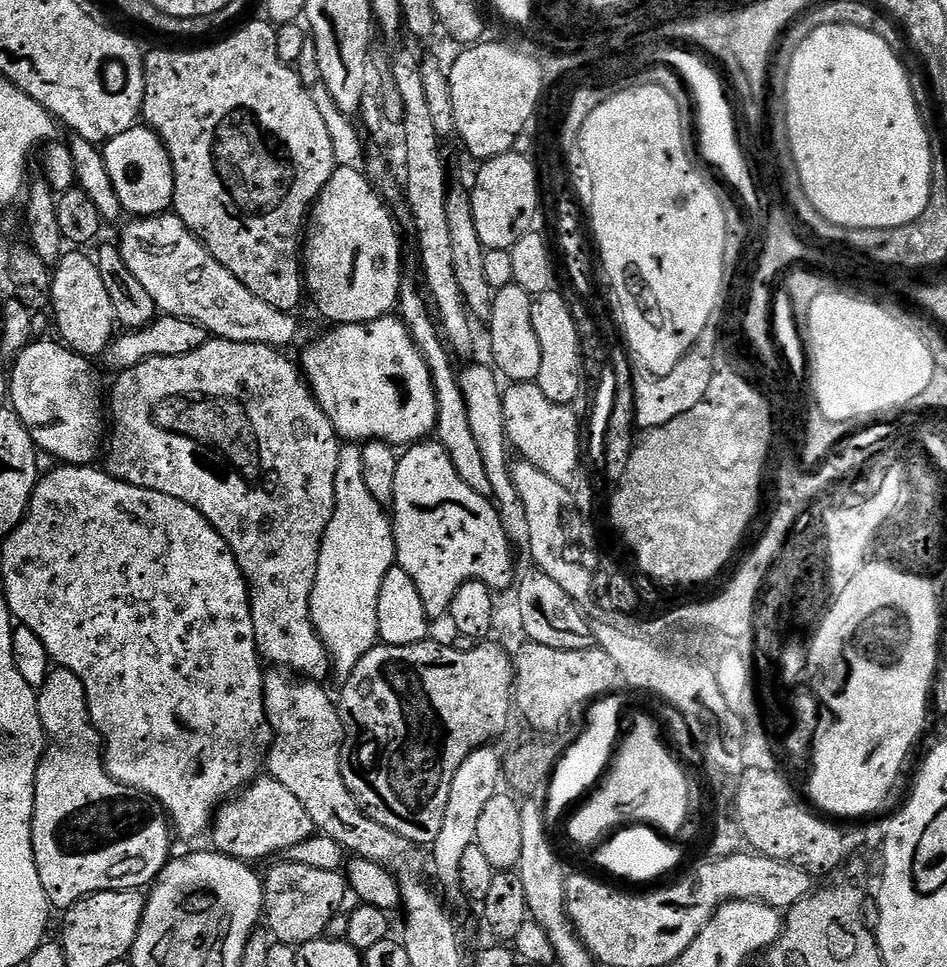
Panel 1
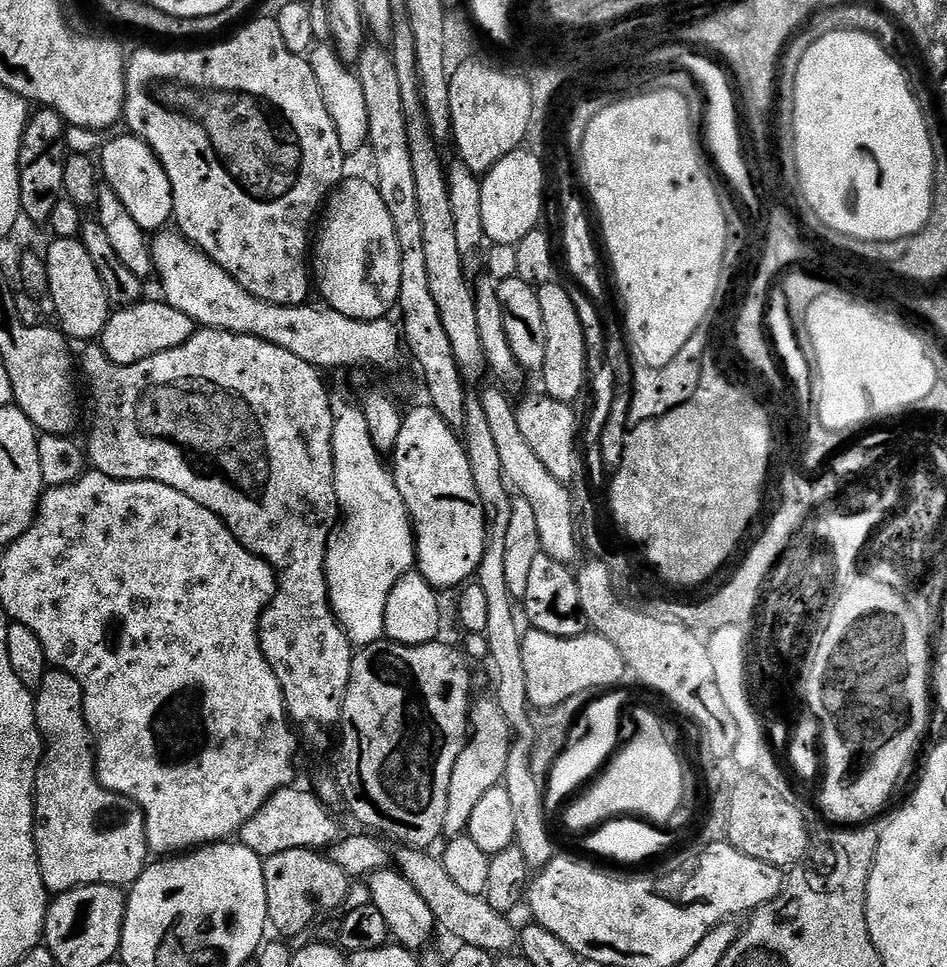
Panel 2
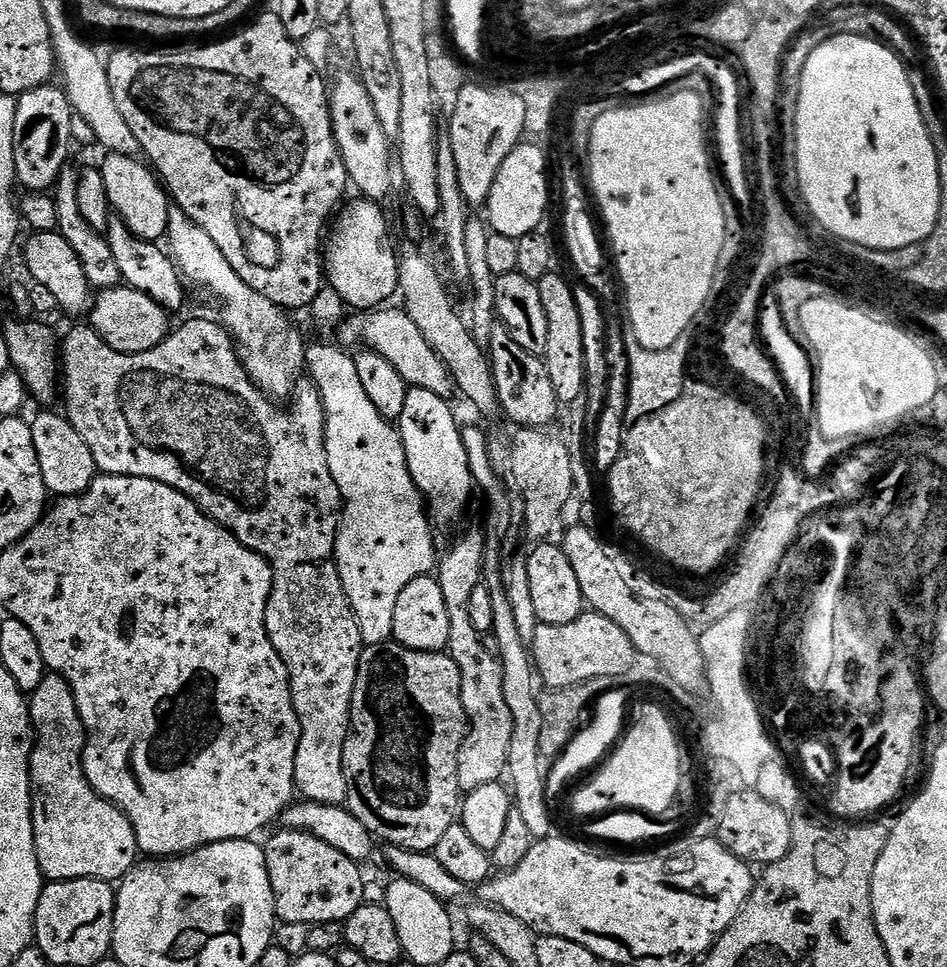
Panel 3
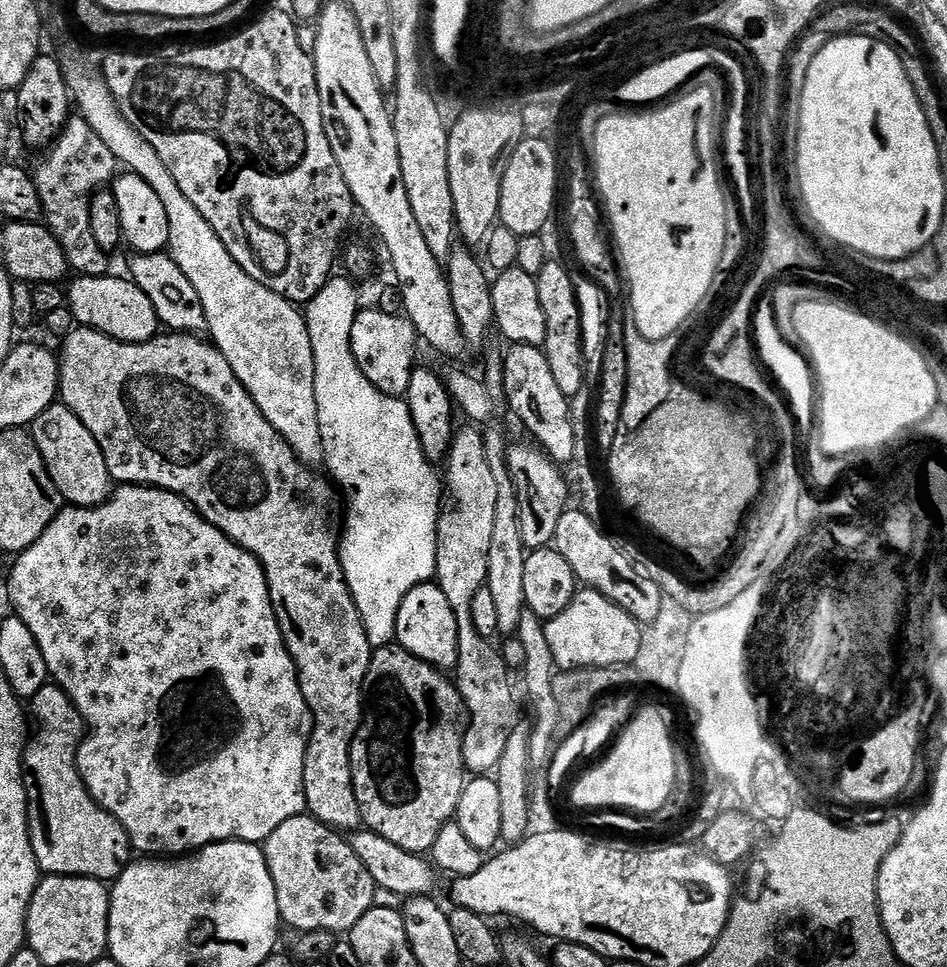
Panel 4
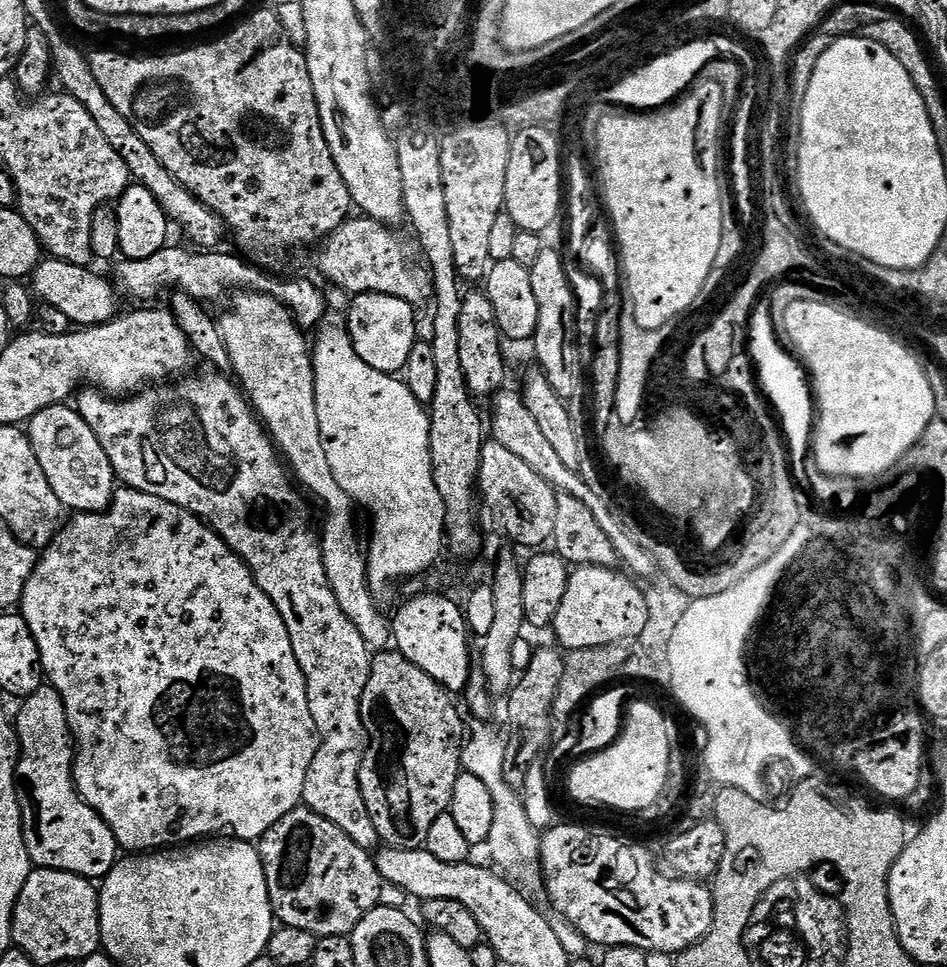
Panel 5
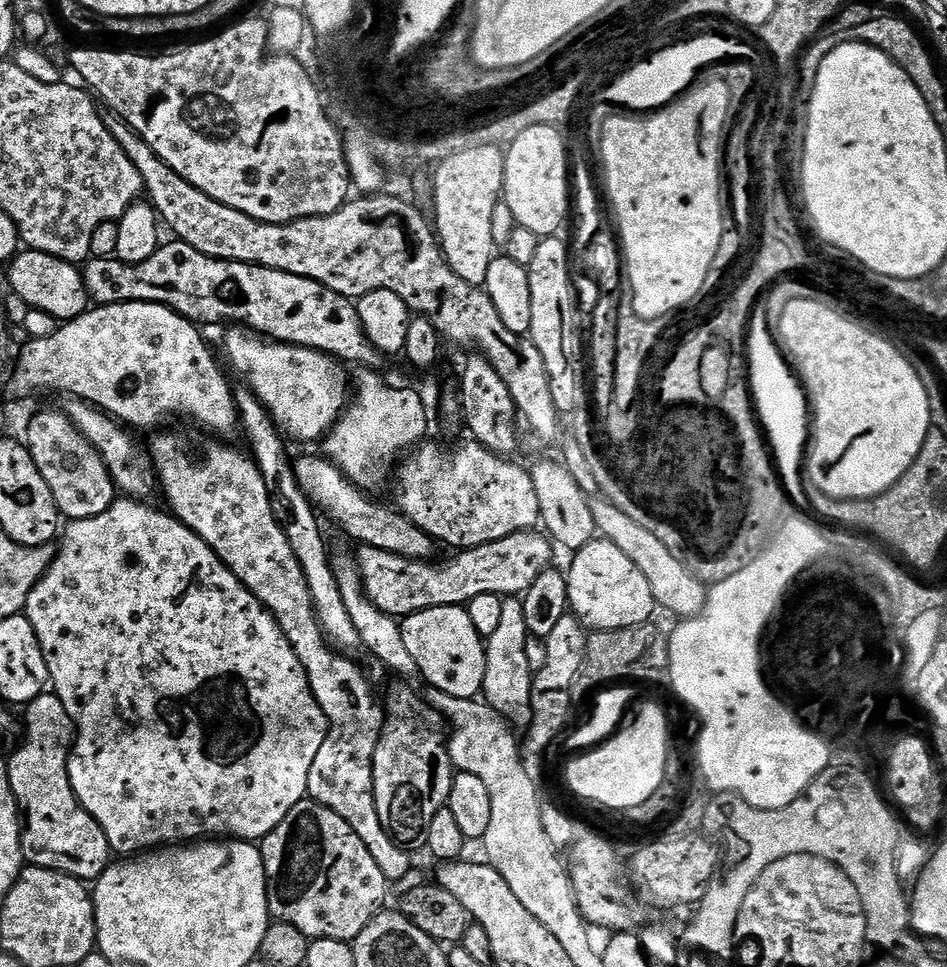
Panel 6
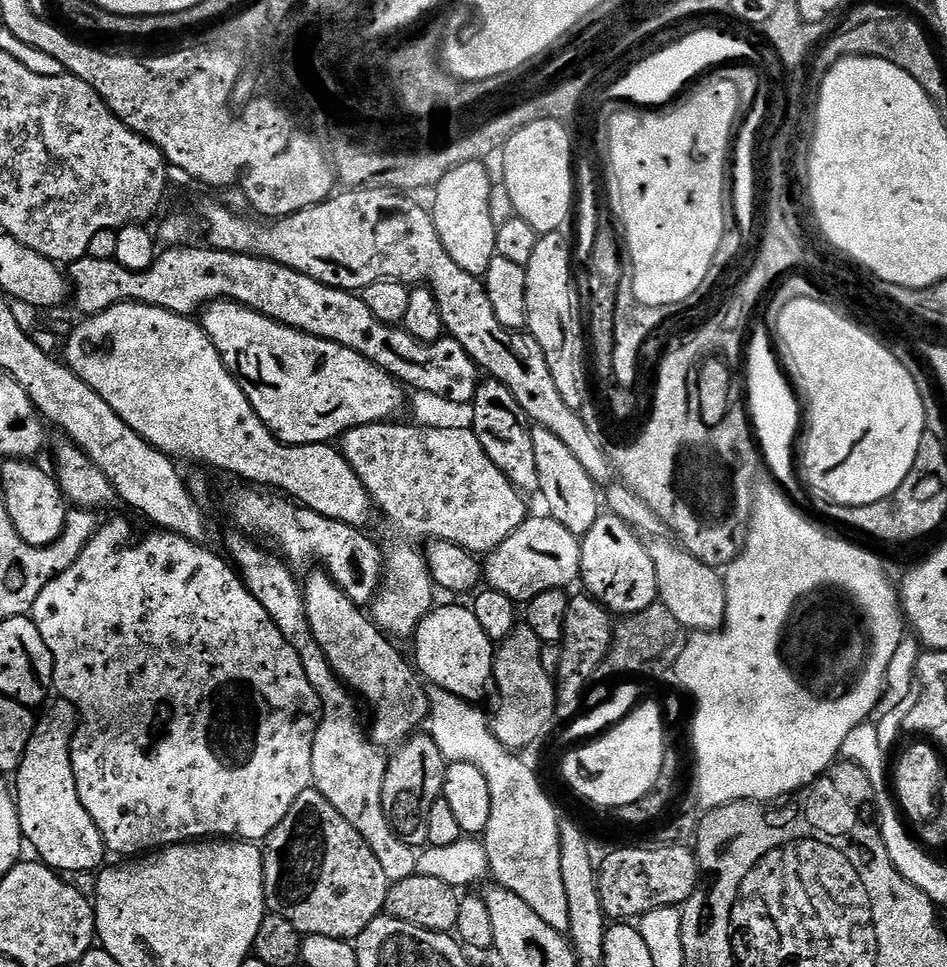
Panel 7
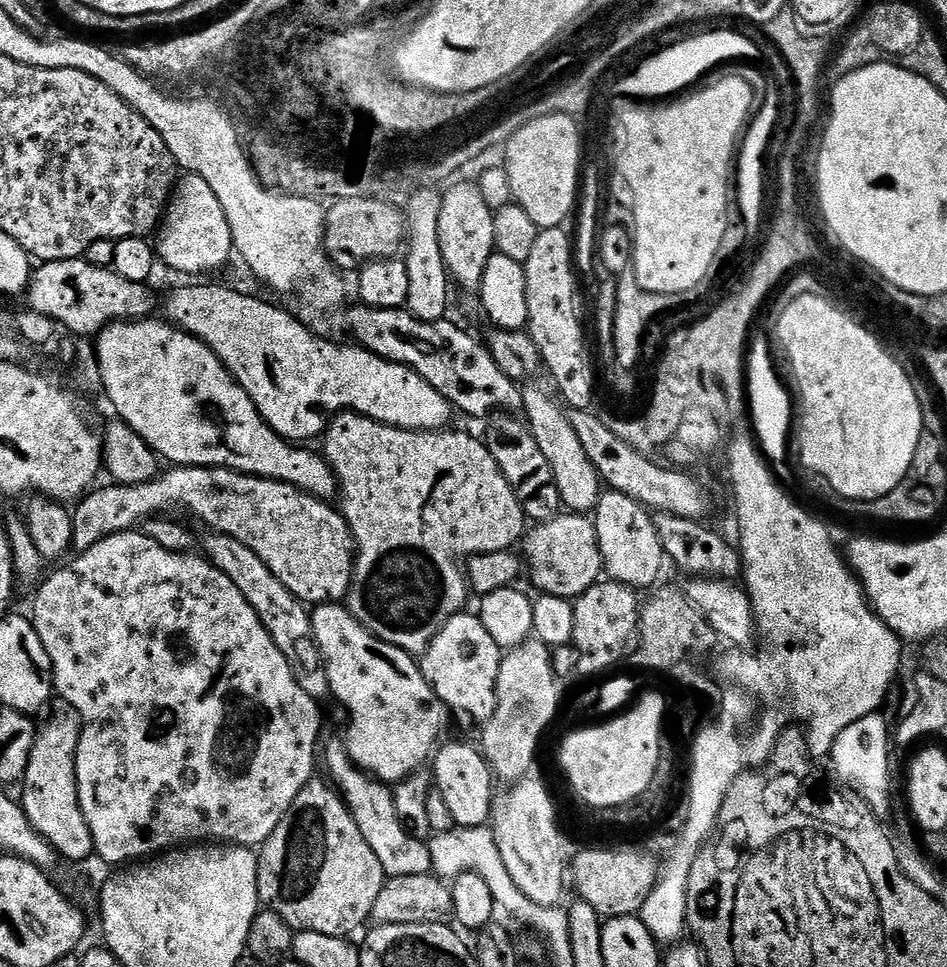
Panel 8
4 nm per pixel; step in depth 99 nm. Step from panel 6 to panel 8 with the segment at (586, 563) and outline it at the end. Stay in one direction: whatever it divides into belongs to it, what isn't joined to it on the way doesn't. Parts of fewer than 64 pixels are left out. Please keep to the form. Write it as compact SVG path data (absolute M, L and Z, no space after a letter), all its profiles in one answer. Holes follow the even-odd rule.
M608 490L596 503L594 523L598 546L604 559L604 572L616 583L625 584L630 589L651 589L666 565L664 547L658 538L653 513L632 496Z

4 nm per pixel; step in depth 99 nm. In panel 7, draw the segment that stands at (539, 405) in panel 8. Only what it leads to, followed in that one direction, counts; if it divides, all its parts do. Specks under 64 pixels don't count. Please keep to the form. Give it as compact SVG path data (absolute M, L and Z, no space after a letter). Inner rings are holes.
M532 428L534 442L535 461L538 466L538 482L540 483L539 495L544 495L544 504L547 515L552 516L566 530L570 530L576 536L583 538L590 526L598 522L602 515L602 496L598 491L596 481L586 474L586 469L574 458L574 453L557 437L550 434L545 428Z

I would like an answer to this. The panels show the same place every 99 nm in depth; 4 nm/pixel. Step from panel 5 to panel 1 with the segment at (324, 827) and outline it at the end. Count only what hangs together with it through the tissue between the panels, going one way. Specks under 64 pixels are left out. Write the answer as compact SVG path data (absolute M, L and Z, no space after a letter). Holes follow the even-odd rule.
M281 862L263 877L264 910L267 931L281 944L299 946L309 944L324 936L330 918L334 918L342 906L342 898L349 889L347 879L340 872L317 870L310 866L298 866Z

